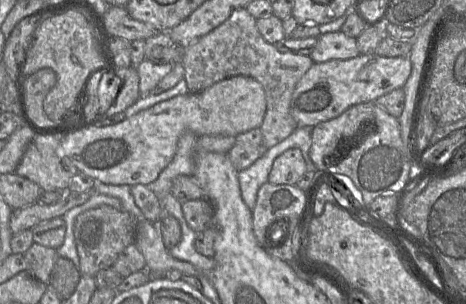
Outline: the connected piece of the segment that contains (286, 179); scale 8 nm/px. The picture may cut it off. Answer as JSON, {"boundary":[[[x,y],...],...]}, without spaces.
{"boundary":[[[287,149],[274,160],[268,182],[274,185],[295,185],[306,171],[307,165],[301,150]]]}

